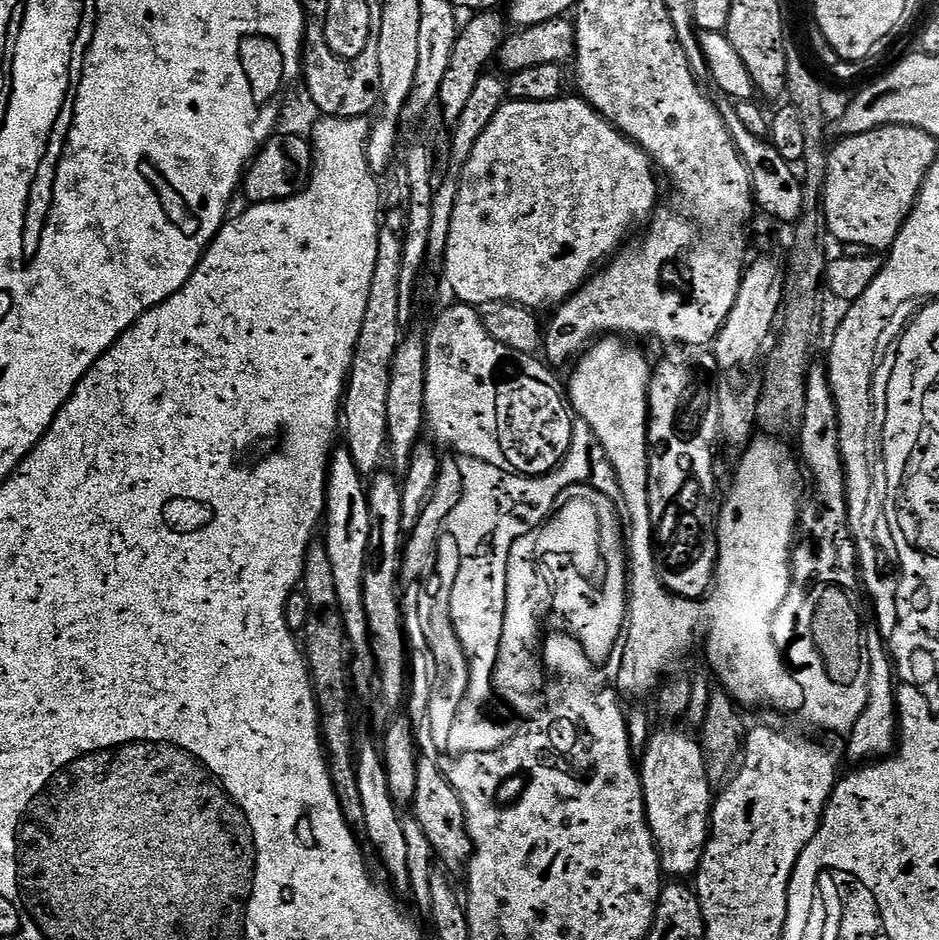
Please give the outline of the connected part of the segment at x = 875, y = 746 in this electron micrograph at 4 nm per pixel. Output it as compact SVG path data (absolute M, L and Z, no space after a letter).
M870 622L867 626L869 639L871 670L868 675L867 702L858 722L848 735L845 757L853 764L872 762L890 756L898 744L898 717L896 706L895 673L892 670L892 660L883 632L879 625Z

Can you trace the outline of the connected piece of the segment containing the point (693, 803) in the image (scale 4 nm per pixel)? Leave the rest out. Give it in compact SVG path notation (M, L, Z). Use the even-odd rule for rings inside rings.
M676 726L653 731L638 764L644 787L646 818L660 855L660 867L668 878L695 877L700 869L702 854L708 845L714 803L714 785L708 778L708 763L695 735L687 736Z

